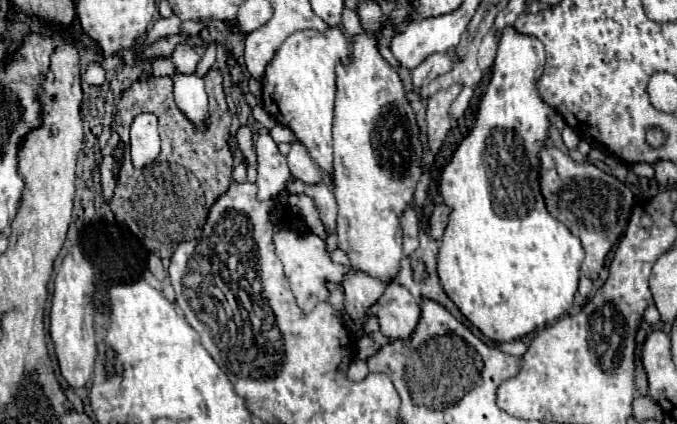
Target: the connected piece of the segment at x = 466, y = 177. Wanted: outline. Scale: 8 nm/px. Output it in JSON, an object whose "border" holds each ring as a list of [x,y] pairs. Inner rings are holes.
{"border":[[[507,26],[501,34],[499,40],[499,48],[497,48],[497,56],[493,62],[493,76],[491,82],[487,86],[485,96],[481,98],[479,104],[479,114],[477,114],[477,122],[471,130],[471,134],[461,142],[461,146],[457,148],[457,152],[453,154],[451,162],[447,164],[447,168],[443,170],[441,176],[441,196],[445,200],[445,204],[449,204],[453,208],[451,216],[449,216],[449,224],[445,228],[443,240],[441,240],[441,250],[439,250],[439,278],[441,284],[447,292],[447,296],[457,304],[457,308],[461,310],[461,314],[473,324],[477,326],[487,338],[495,340],[495,342],[515,342],[521,340],[523,336],[547,326],[549,322],[561,318],[563,314],[567,314],[573,306],[573,296],[577,292],[577,282],[579,282],[579,268],[583,262],[583,246],[581,240],[577,240],[577,236],[573,236],[559,220],[553,220],[549,216],[549,212],[545,212],[545,202],[541,200],[541,192],[539,192],[539,152],[545,146],[545,138],[547,138],[547,128],[549,128],[549,116],[551,116],[551,108],[541,100],[541,96],[537,94],[537,80],[543,72],[545,66],[545,50],[541,40],[537,40],[535,36],[529,34],[521,34],[517,32],[513,26]]]}

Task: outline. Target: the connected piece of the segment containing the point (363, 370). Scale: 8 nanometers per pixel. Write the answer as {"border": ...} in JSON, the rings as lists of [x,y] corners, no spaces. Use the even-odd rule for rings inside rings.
{"border":[[[353,360],[351,362],[351,366],[349,366],[349,372],[347,372],[347,376],[349,376],[349,380],[355,380],[355,382],[359,382],[361,378],[365,378],[367,376],[367,364],[365,364],[365,360]]]}

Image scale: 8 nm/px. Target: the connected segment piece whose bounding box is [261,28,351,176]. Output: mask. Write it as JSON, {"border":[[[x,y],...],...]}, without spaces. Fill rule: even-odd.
{"border":[[[339,28],[325,32],[299,30],[291,34],[273,62],[267,66],[263,76],[263,106],[273,118],[287,126],[297,140],[309,150],[311,158],[321,166],[323,172],[333,176],[333,104],[335,104],[335,66],[337,62],[349,62],[349,46]]]}

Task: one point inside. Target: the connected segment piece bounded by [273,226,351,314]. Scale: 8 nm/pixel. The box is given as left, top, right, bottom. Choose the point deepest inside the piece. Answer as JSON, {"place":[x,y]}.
{"place":[306,262]}

